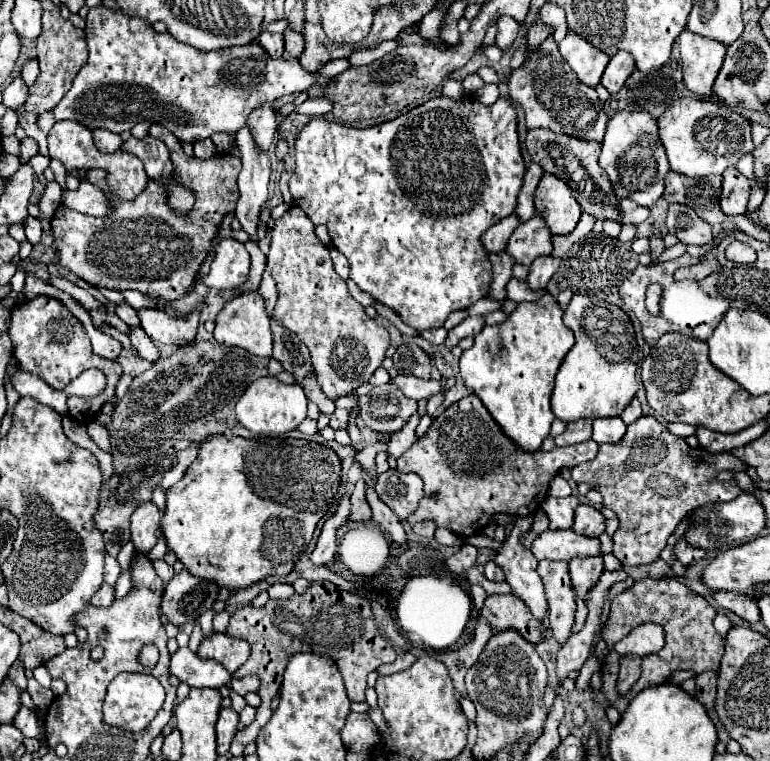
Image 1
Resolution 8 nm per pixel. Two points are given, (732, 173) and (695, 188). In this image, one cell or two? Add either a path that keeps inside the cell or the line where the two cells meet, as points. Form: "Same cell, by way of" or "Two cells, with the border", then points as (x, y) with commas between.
Two cells, with the border (722, 175), (723, 182), (720, 206), (721, 211), (725, 213), (725, 215), (728, 215), (729, 219)

